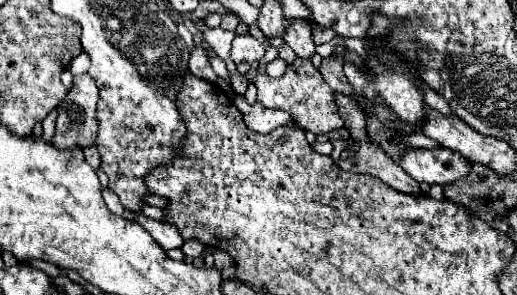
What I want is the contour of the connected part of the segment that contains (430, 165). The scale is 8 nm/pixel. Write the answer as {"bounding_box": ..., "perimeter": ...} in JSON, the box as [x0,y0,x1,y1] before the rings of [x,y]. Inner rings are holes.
{"bounding_box":[400,149,472,185],"perimeter":[[[410,149],[400,159],[400,167],[418,183],[448,185],[462,179],[472,169],[470,163],[454,151],[440,149]]]}

